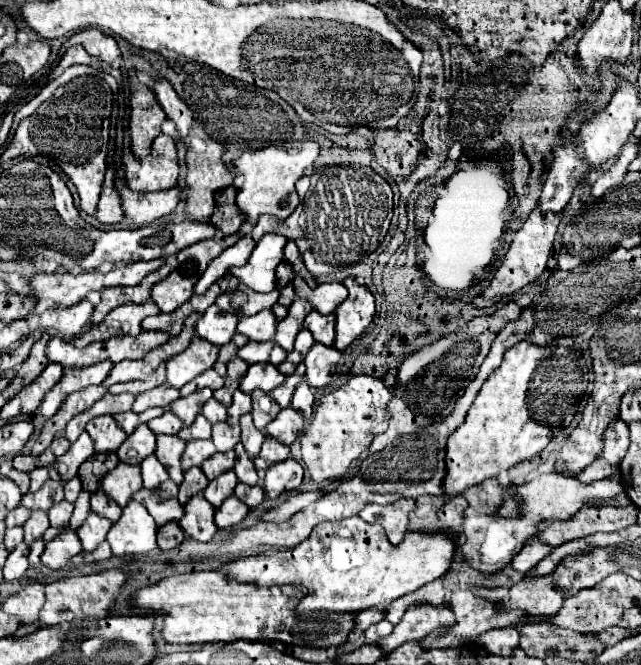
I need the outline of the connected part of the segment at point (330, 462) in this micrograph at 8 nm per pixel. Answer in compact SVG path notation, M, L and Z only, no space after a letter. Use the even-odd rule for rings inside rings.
M359 375L319 401L315 415L301 437L303 463L307 465L315 483L341 479L347 473L349 465L365 449L369 449L373 437L387 430L390 420L387 405L391 399L393 393L385 385L385 381L377 377Z

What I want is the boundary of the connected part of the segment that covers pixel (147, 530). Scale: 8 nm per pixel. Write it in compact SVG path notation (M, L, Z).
M131 499L121 519L109 529L107 541L117 557L143 555L157 547L157 525L145 507Z

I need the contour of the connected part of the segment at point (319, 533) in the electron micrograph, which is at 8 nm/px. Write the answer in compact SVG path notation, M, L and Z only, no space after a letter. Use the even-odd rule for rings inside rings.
M349 517L335 523L319 523L311 539L299 543L293 549L281 549L271 555L251 555L241 557L231 563L225 563L219 571L223 575L233 577L239 583L253 583L257 587L269 585L287 585L287 583L301 583L307 587L307 595L301 599L297 607L297 615L305 615L309 611L327 611L327 613L359 613L369 607L387 607L391 601L417 591L425 583L431 583L443 577L451 565L451 557L455 551L455 541L445 533L417 533L407 531L401 545L391 545L383 527L363 521L361 517Z

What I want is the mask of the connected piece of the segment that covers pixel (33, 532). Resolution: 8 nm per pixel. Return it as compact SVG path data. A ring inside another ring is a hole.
M31 513L31 517L27 519L27 523L23 525L23 531L25 531L25 543L31 545L33 541L41 539L43 533L47 531L49 527L49 519L45 513Z

